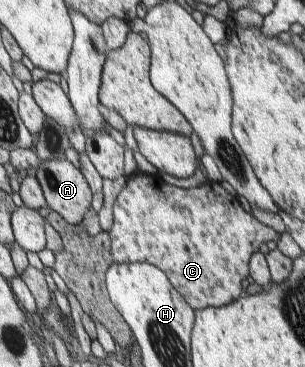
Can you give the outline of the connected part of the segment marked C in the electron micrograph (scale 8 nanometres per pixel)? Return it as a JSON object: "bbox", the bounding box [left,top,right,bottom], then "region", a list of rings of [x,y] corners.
{"bbox":[110,172,280,311],"region":[[[138,172],[130,177],[118,193],[112,207],[114,221],[110,231],[114,262],[150,262],[168,274],[176,289],[197,311],[220,307],[236,301],[247,291],[242,290],[244,279],[251,275],[251,259],[266,241],[278,241],[280,234],[262,225],[247,213],[237,195],[224,183],[206,181],[201,186],[184,189],[166,184],[159,175]]]}

